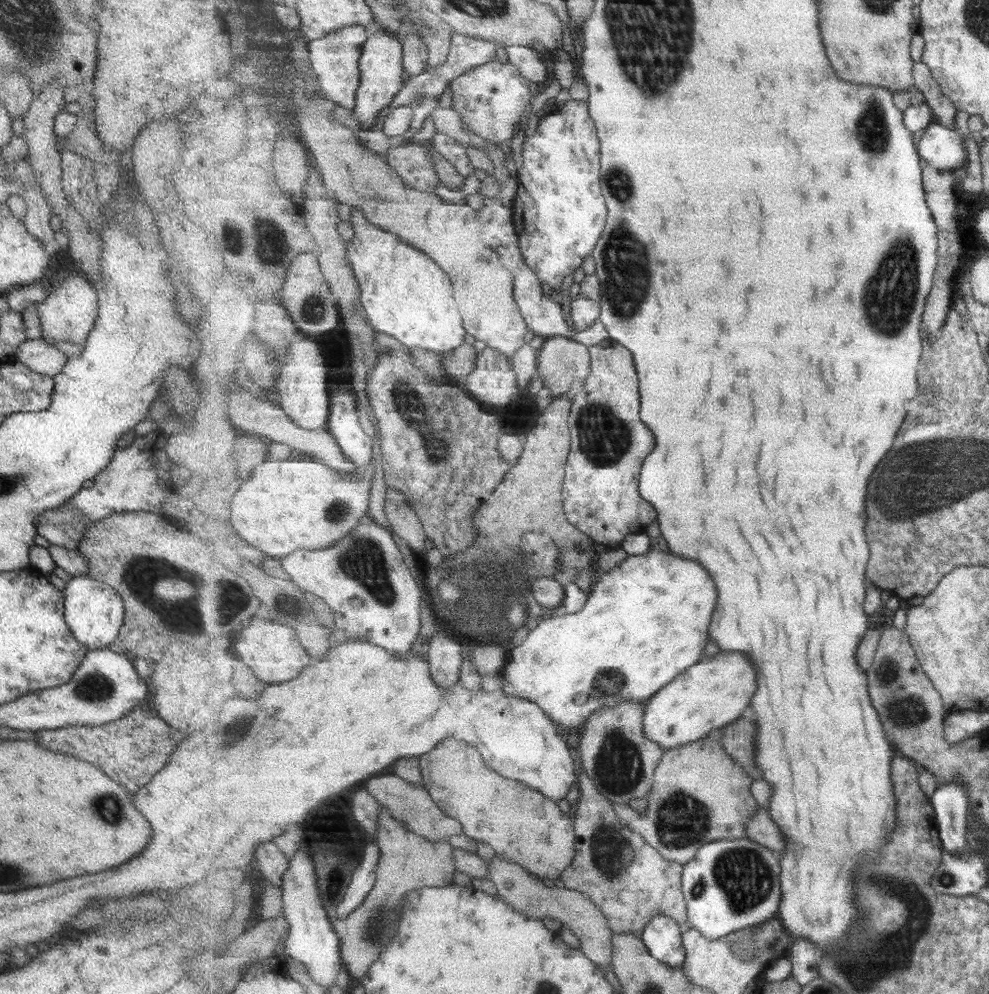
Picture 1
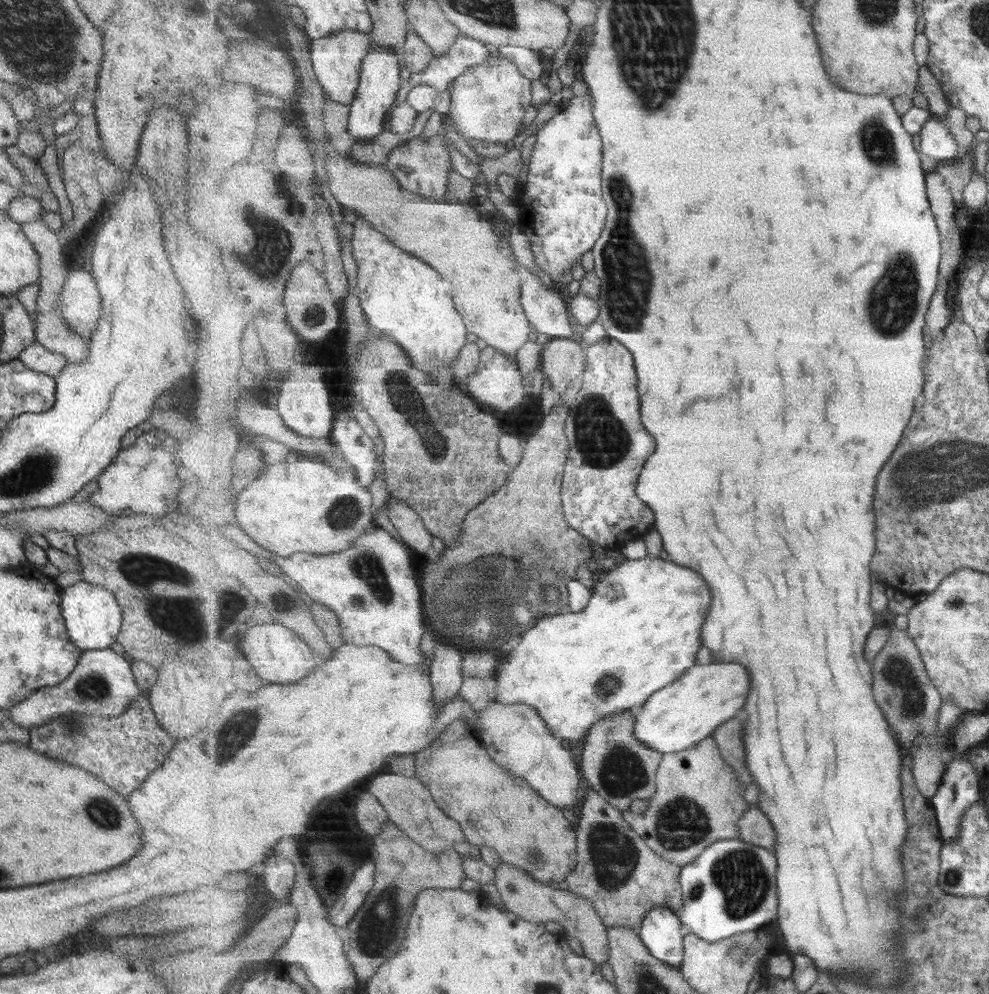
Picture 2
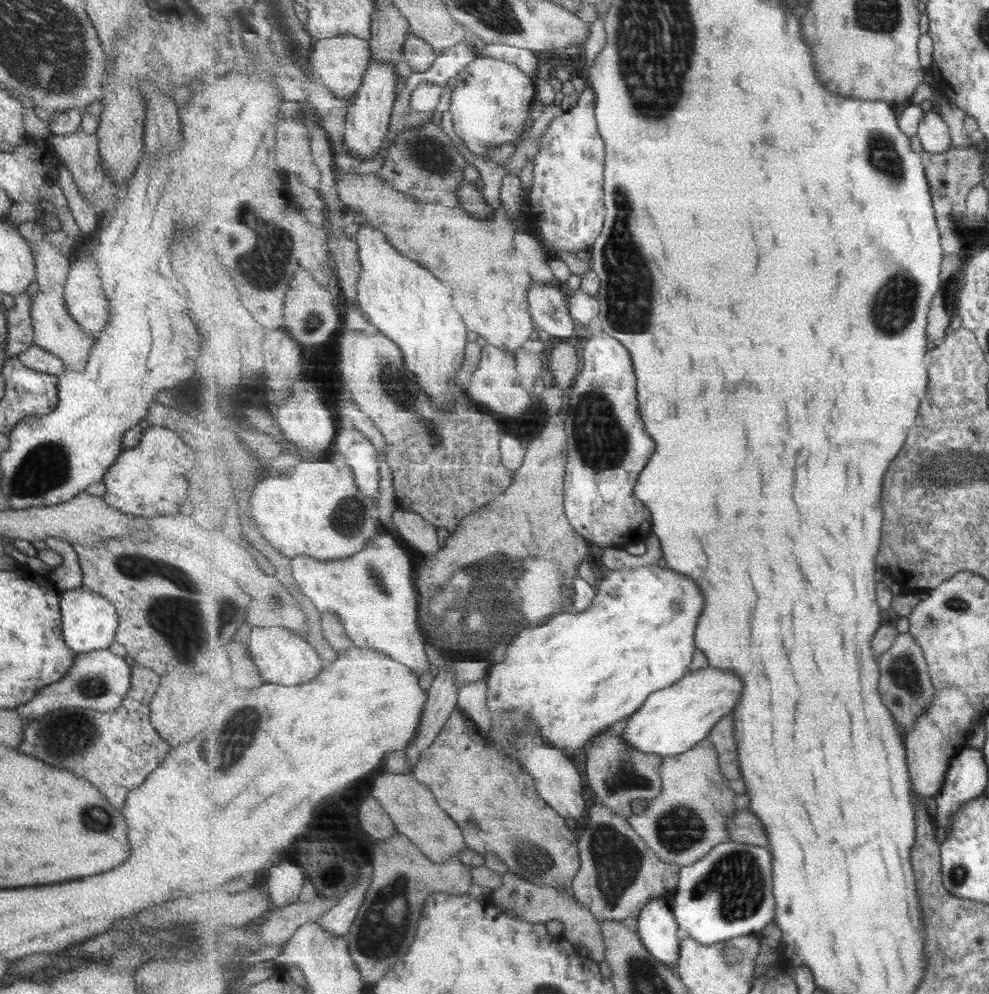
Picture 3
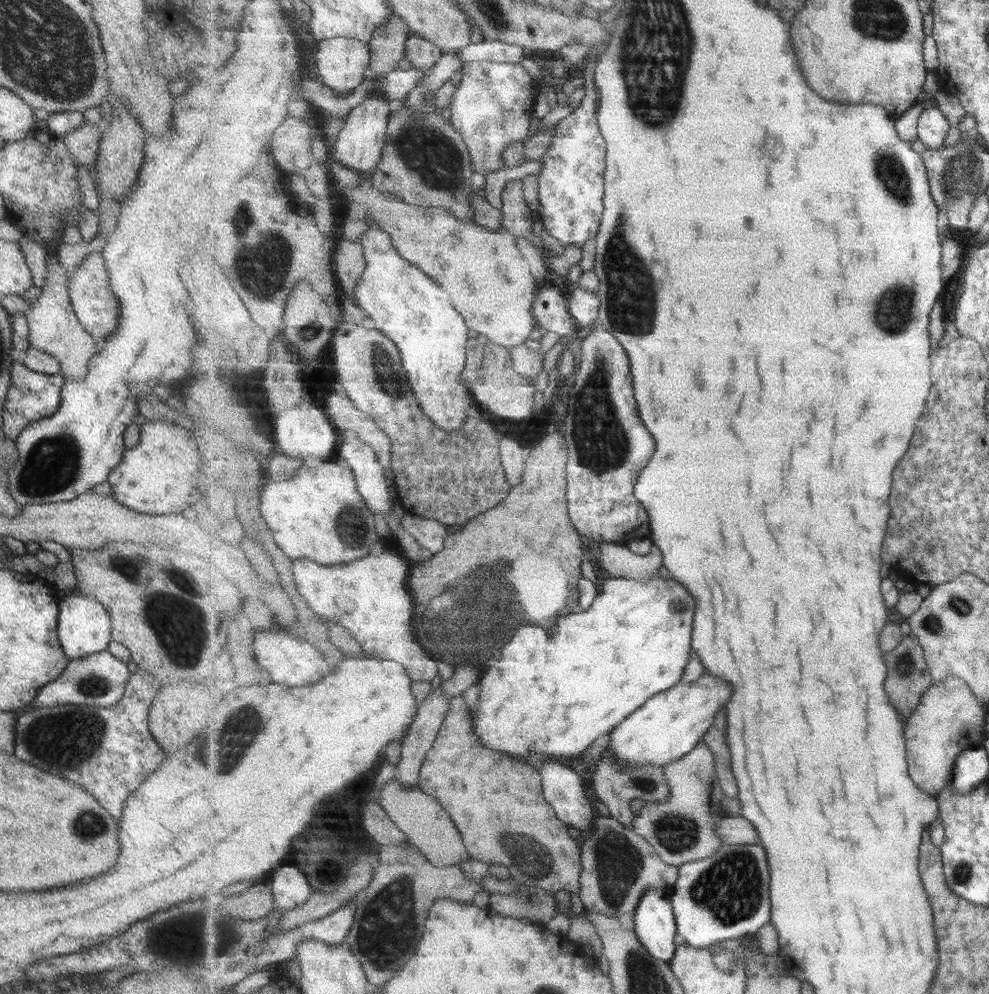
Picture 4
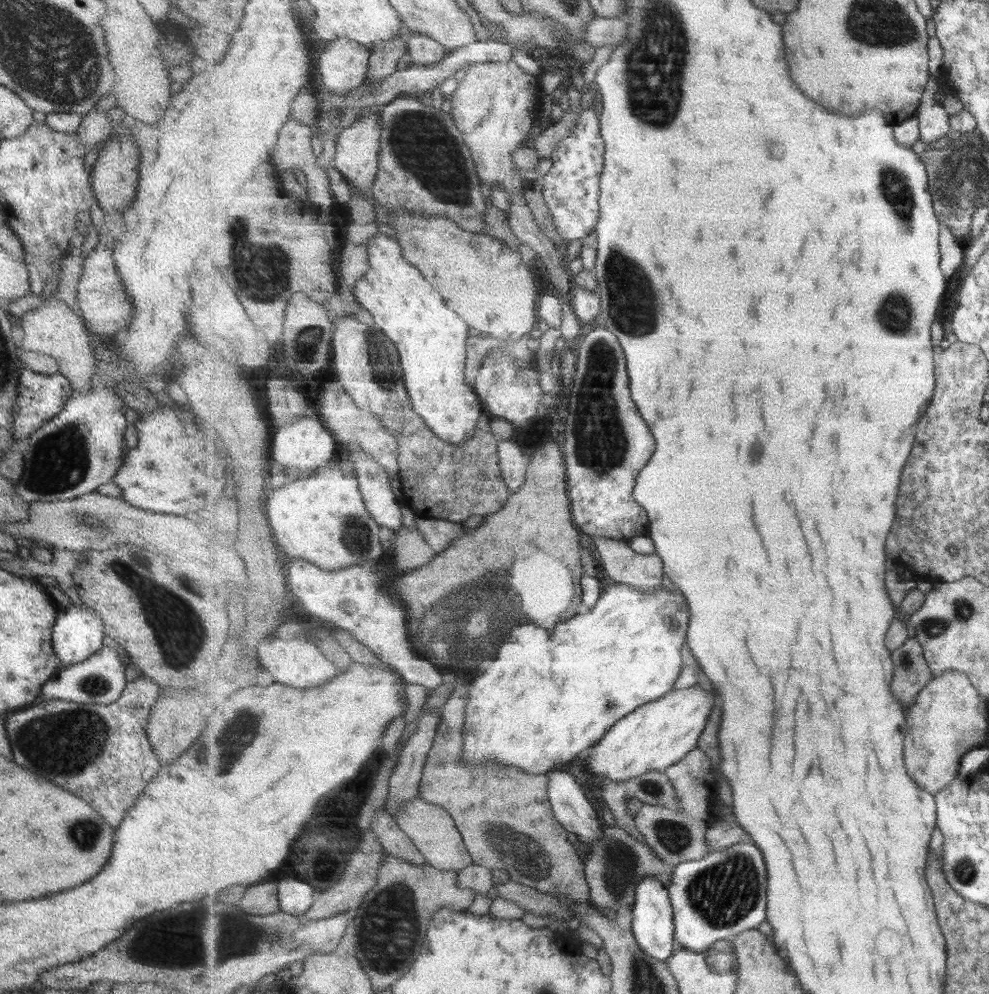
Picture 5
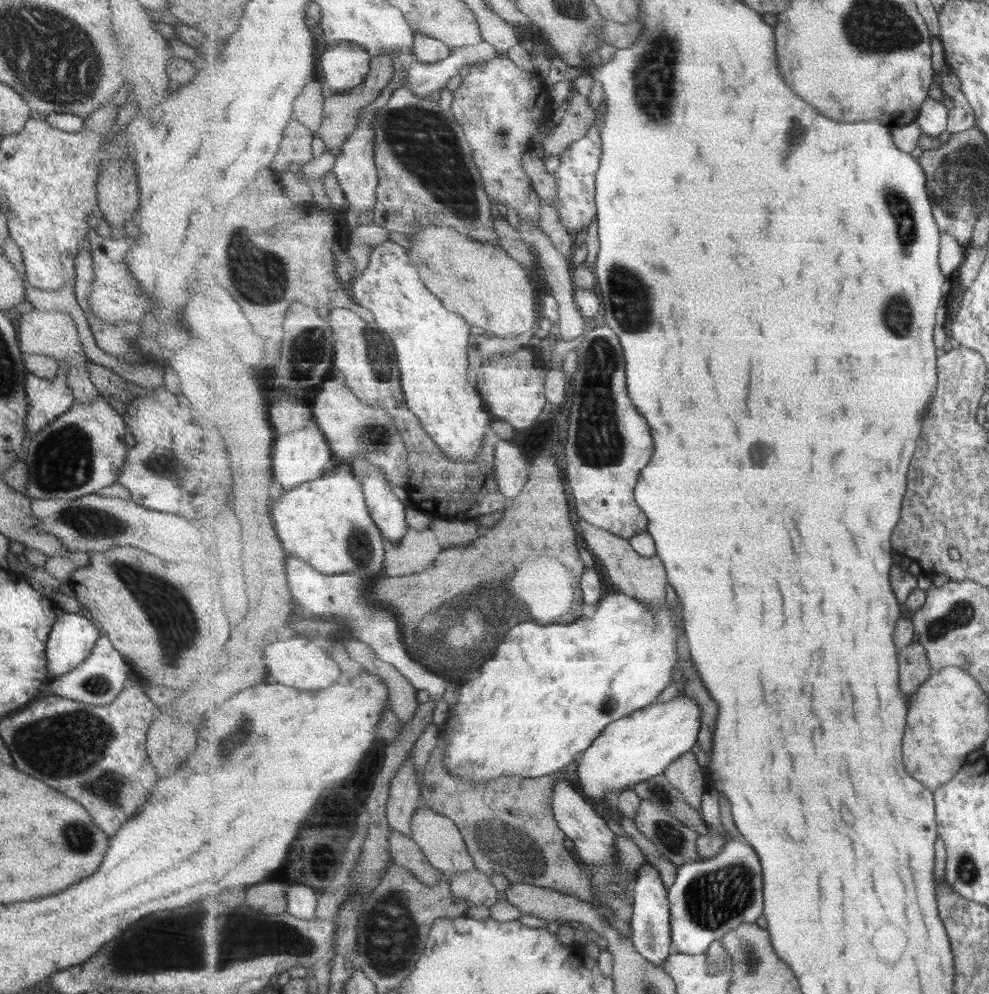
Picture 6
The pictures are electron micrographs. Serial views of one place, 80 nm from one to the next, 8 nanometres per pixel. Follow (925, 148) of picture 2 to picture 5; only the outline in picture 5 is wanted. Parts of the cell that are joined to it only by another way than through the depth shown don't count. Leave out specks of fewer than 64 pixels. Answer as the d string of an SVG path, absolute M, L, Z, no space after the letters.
M941 77L930 79L917 112L920 118L920 140L925 144L943 138L952 128L950 114L941 102L935 100L935 92L942 94Z

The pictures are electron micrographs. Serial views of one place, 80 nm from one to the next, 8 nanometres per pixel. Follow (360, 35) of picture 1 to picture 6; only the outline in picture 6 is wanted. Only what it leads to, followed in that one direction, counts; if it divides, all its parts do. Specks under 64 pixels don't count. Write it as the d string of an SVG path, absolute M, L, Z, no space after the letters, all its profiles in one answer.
M337 41L320 56L320 79L329 92L347 93L363 84L372 68L372 57L356 42Z

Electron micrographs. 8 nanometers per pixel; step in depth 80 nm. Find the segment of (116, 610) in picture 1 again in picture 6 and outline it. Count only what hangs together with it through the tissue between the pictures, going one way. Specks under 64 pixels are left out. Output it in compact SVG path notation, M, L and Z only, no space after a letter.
M64 613L56 617L49 631L47 642L45 642L45 668L47 679L44 682L50 682L57 676L63 676L77 668L93 648L95 639L99 636L99 629L92 619L85 615Z

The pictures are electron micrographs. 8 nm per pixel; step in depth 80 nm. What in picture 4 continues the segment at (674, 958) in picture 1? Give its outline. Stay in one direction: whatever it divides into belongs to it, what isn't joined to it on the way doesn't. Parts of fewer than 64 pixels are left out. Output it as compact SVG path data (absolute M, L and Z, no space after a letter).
M647 889L644 892L634 914L634 930L654 958L667 963L676 958L676 911L664 889Z

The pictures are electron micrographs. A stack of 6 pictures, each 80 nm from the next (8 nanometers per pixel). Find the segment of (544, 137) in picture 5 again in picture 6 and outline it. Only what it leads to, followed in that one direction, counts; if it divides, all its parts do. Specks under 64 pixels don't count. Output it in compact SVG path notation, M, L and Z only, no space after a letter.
M575 90L561 117L561 122L553 129L553 133L543 140L543 148L547 156L559 155L577 140L588 135L588 130L600 120L600 110L593 109L587 95Z

